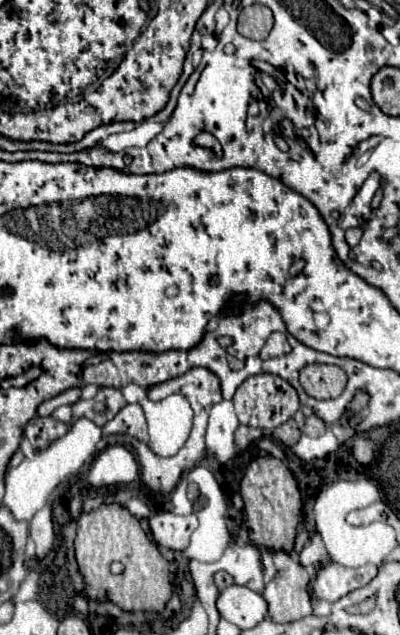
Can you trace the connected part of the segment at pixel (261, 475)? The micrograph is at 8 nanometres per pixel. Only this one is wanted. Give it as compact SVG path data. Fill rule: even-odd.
M275 457L253 459L241 479L241 497L245 501L245 525L251 543L269 551L291 553L301 517L301 493L287 465Z

